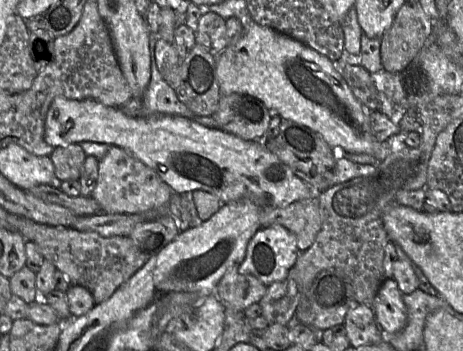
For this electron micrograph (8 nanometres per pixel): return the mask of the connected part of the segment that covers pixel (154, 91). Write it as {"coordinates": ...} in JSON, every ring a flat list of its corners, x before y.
{"coordinates":[[155,56,151,59,151,78,142,99,142,117,179,115,193,120,196,116,177,98,172,87,163,80]]}

